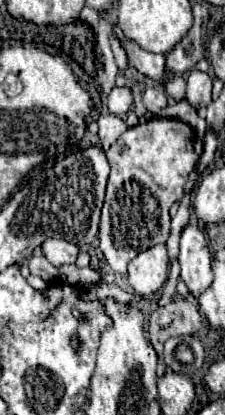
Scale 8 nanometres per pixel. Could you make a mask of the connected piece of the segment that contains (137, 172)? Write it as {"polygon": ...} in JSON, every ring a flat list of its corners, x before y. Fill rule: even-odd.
{"polygon":[[154,117,124,131,106,151,110,177,100,219,100,249,114,271,126,271,128,263,152,245,166,243,170,235,168,209,184,197,182,187,196,169,202,143,194,129,178,119]]}

